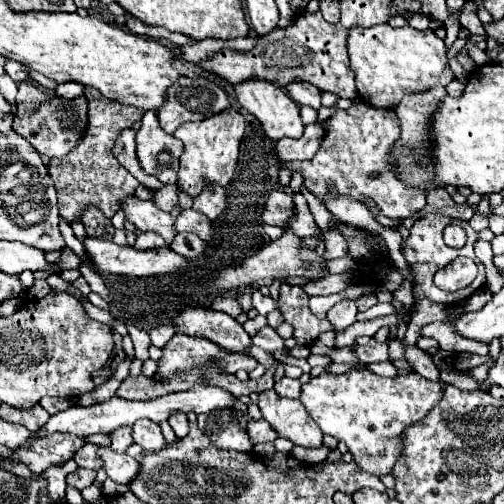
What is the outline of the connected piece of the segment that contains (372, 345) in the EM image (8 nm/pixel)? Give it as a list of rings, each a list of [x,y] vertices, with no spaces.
[[[374,337],[368,345],[364,347],[355,345],[353,347],[354,355],[362,363],[376,363],[376,361],[386,361],[388,359],[388,343],[378,343]]]

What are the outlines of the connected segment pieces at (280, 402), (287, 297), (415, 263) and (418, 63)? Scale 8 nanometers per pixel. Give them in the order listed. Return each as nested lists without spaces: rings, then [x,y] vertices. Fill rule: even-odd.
[[[274,389],[262,391],[258,399],[258,407],[266,421],[270,421],[272,429],[300,447],[322,447],[322,431],[310,421],[306,409],[296,399],[282,399]]]
[[[282,283],[280,287],[280,311],[284,319],[294,327],[294,337],[298,345],[310,345],[322,331],[330,331],[328,319],[318,319],[308,309],[308,295],[298,285]]]
[[[428,213],[428,215],[416,219],[414,225],[412,225],[412,229],[410,229],[408,239],[404,239],[402,255],[406,257],[406,261],[408,261],[408,263],[414,267],[414,271],[416,271],[414,293],[416,293],[418,297],[428,297],[428,299],[432,299],[432,301],[438,301],[438,303],[450,303],[450,305],[452,305],[452,303],[464,301],[464,299],[470,297],[476,289],[480,289],[480,287],[486,283],[486,275],[484,275],[484,265],[474,257],[474,243],[476,243],[476,239],[478,239],[478,233],[476,233],[470,225],[464,225],[464,229],[466,229],[466,245],[460,247],[460,249],[448,247],[448,245],[442,241],[442,231],[444,231],[444,227],[450,225],[450,223],[462,225],[462,223],[456,221],[456,219],[450,219],[450,217],[444,217],[444,215],[432,215],[432,213]],[[458,255],[466,255],[466,257],[472,257],[472,259],[476,261],[476,265],[478,265],[478,277],[472,281],[472,285],[468,285],[468,287],[464,287],[464,289],[456,291],[456,293],[448,293],[448,291],[438,289],[438,287],[434,285],[434,281],[432,281],[432,279],[434,279],[434,273],[436,273],[438,269],[442,269],[444,265],[452,263]]]
[[[388,23],[368,29],[354,27],[348,37],[348,55],[360,99],[378,109],[394,109],[404,95],[426,93],[436,85],[446,87],[454,79],[446,59],[444,41],[438,39],[432,29],[418,31],[410,25],[394,29]]]

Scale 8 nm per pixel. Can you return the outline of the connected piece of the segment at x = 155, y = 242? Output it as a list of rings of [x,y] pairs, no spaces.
[[[144,231],[144,233],[140,233],[138,235],[138,241],[136,241],[136,249],[158,249],[158,247],[162,247],[162,245],[166,245],[166,241],[162,239],[162,235],[158,235],[158,233],[154,233],[154,231]]]

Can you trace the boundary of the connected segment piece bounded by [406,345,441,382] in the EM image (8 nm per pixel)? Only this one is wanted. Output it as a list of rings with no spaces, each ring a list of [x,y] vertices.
[[[408,345],[406,347],[406,361],[414,367],[414,371],[418,371],[422,377],[435,381],[440,381],[440,369],[434,367],[434,363],[432,363],[432,357],[430,355],[426,355],[422,349],[416,349],[416,347],[412,347],[412,345]]]

